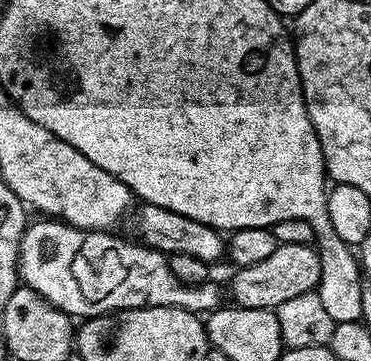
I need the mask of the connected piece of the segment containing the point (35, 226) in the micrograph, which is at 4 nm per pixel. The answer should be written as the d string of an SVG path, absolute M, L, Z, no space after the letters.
M61 220L31 221L22 234L18 253L18 276L21 285L32 288L44 300L48 300L63 310L74 320L98 318L102 314L112 314L116 310L135 310L151 306L152 308L184 308L199 316L219 309L224 302L224 290L207 280L198 286L186 286L176 276L172 276L170 259L150 246L137 241L125 242L117 238L117 233L105 230L77 230Z

